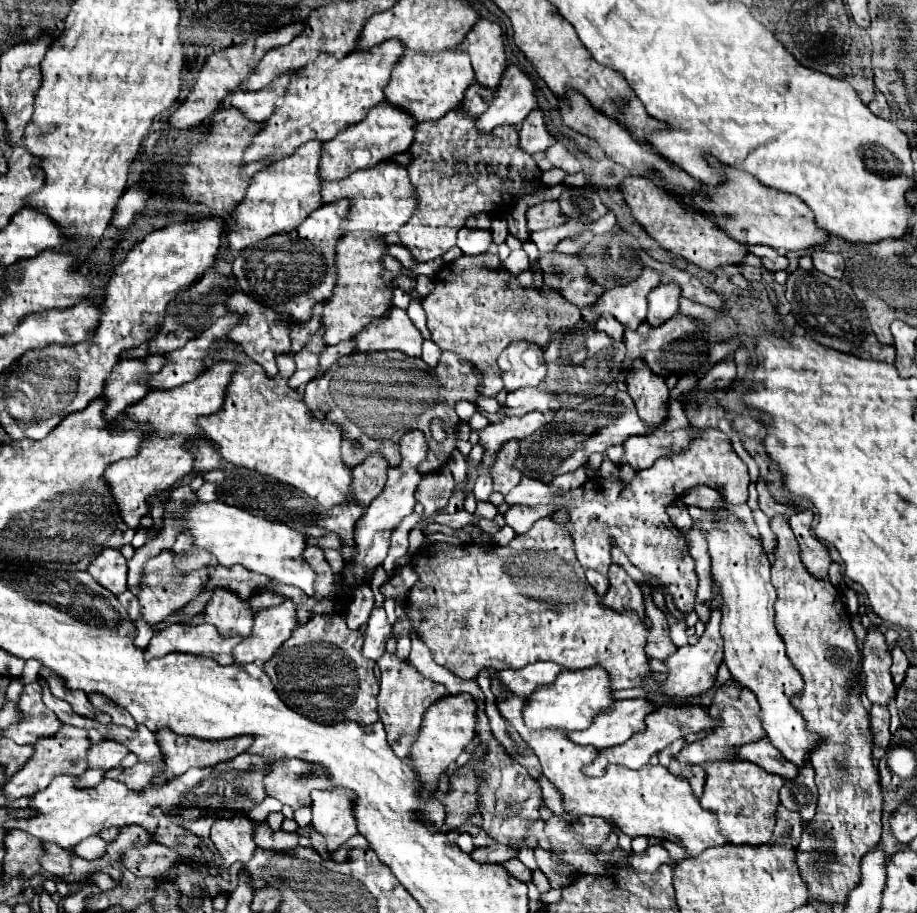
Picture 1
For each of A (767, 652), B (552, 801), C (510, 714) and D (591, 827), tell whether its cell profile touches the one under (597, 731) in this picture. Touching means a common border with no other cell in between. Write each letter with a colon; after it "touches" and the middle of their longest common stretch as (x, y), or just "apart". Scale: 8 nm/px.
A: apart
B: apart
C: touches (582, 744)
D: apart

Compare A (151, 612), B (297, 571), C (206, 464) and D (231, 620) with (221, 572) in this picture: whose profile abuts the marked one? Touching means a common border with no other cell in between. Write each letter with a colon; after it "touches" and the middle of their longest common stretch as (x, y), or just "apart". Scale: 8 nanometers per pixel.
A: touches (209, 576)
B: touches (238, 564)
C: apart
D: touches (232, 591)

